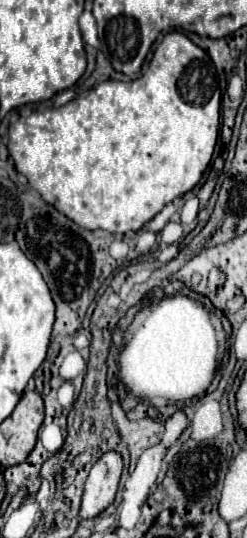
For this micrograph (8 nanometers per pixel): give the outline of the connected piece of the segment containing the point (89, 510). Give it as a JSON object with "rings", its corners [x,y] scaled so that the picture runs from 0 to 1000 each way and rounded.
{"rings":[[[425,840],[368,870],[344,896],[344,918],[328,933],[328,963],[385,963],[441,937],[457,937],[482,888],[498,877],[498,851],[474,840]]]}

